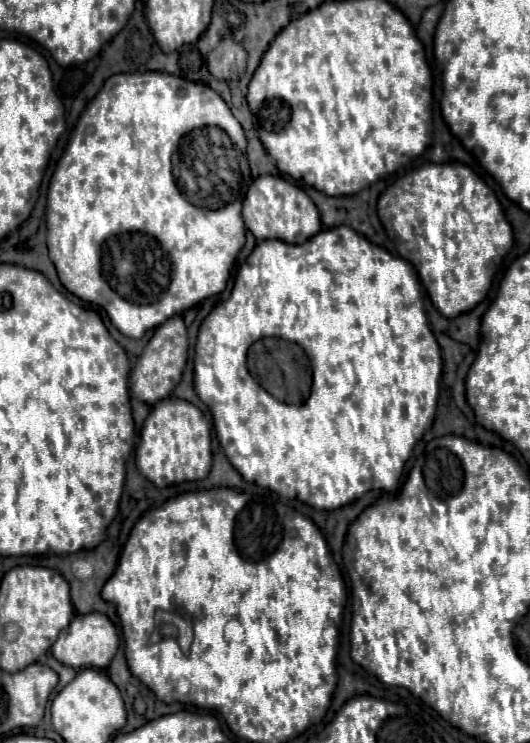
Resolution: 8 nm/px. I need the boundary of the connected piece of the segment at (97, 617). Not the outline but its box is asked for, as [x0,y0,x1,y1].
[52,613,118,669]

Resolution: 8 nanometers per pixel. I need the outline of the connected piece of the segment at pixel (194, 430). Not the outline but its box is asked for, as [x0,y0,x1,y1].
[136,397,210,487]

